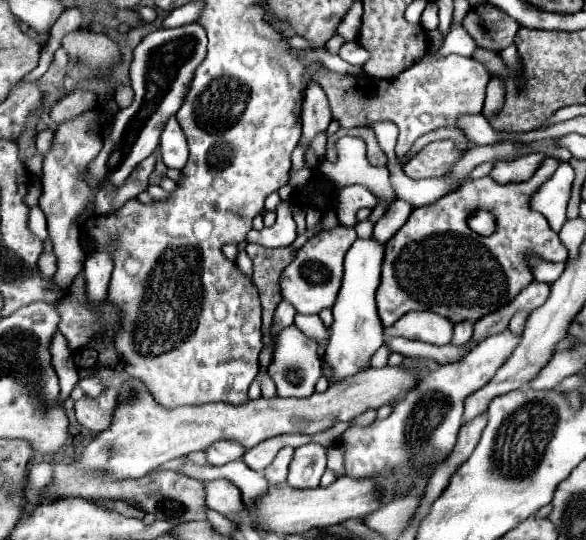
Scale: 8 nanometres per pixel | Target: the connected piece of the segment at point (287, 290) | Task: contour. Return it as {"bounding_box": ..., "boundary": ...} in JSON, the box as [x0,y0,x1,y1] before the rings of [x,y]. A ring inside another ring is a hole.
{"bounding_box":[280,225,356,315],"boundary":[[[338,225],[332,231],[324,231],[308,239],[298,251],[294,261],[280,275],[280,293],[290,305],[304,315],[320,313],[326,307],[332,307],[342,283],[342,261],[350,245],[356,241],[354,227]]]}

